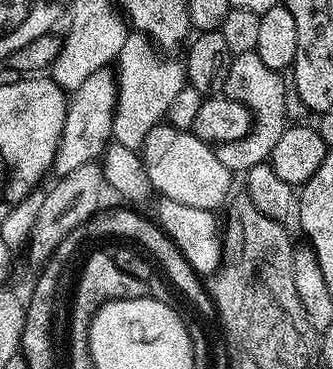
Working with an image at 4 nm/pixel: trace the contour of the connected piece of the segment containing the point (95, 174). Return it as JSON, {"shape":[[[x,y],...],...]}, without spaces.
{"shape":[[[90,163],[83,167],[77,167],[77,171],[69,171],[69,175],[59,177],[56,185],[51,190],[43,193],[41,211],[33,223],[33,231],[29,242],[31,257],[38,263],[43,263],[52,256],[55,248],[78,225],[83,225],[90,217],[95,216],[99,205],[99,188],[104,188],[103,170],[98,164]]]}

